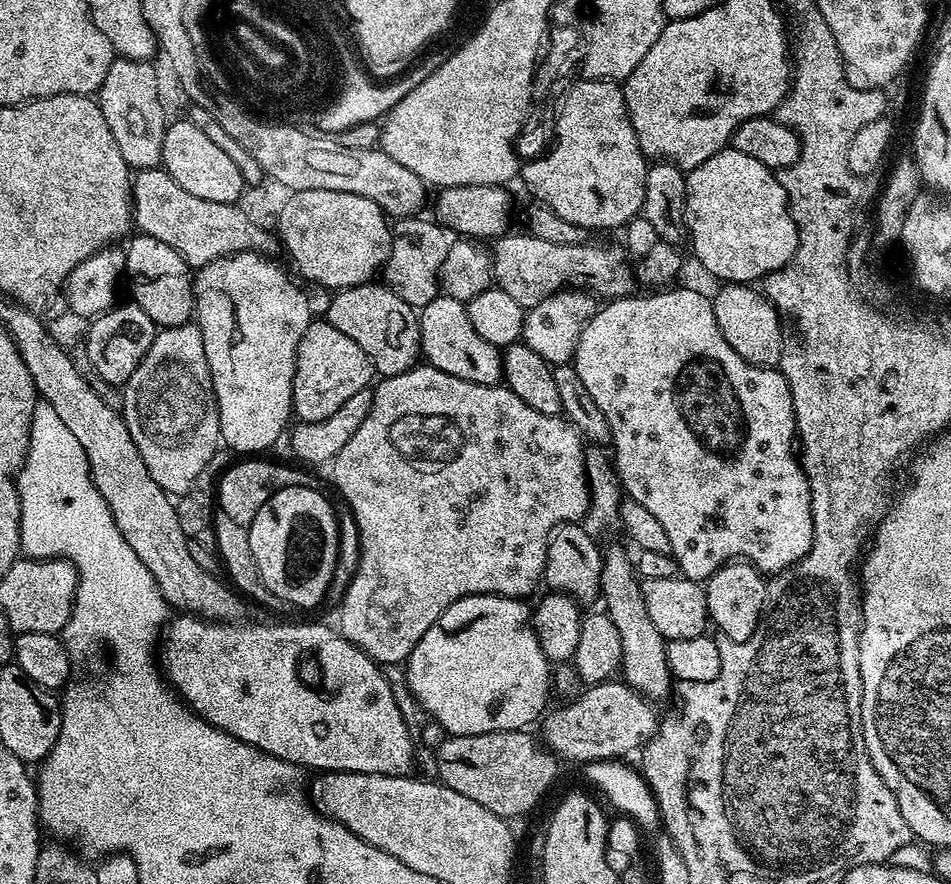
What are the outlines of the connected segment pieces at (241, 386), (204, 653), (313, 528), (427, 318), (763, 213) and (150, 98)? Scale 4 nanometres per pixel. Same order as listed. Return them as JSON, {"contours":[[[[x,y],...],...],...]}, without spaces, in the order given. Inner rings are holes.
{"contours":[[[[235,252],[233,256],[223,256],[217,260],[211,260],[210,263],[199,269],[194,276],[194,320],[200,326],[202,346],[206,350],[206,362],[210,366],[210,374],[212,375],[212,385],[214,386],[216,405],[220,415],[220,438],[225,445],[229,444],[227,447],[233,453],[235,453],[234,451],[240,452],[236,454],[267,453],[264,451],[283,434],[284,427],[286,427],[285,432],[289,427],[288,419],[291,421],[294,416],[292,411],[292,379],[296,369],[298,342],[302,342],[302,334],[306,334],[308,325],[314,319],[312,308],[308,305],[307,294],[274,261],[268,259],[272,258],[258,252]]],[[[196,614],[177,617],[167,625],[158,652],[159,663],[180,699],[215,728],[267,752],[269,756],[277,756],[305,769],[320,768],[316,770],[321,773],[406,776],[413,771],[416,748],[412,745],[412,732],[392,693],[393,685],[384,676],[384,668],[354,646],[354,642],[340,635],[335,627],[205,622]]],[[[283,488],[278,490],[266,502],[266,506],[262,506],[262,510],[258,510],[258,514],[254,514],[254,522],[247,525],[248,537],[250,538],[250,550],[254,550],[254,562],[260,571],[260,577],[264,585],[269,588],[278,598],[282,598],[285,605],[296,608],[312,608],[324,595],[328,592],[328,583],[332,580],[332,571],[336,568],[336,551],[340,548],[340,528],[336,525],[336,512],[332,509],[332,504],[326,497],[316,488]]],[[[437,294],[425,308],[419,309],[418,315],[420,351],[431,367],[475,384],[499,385],[503,381],[504,358],[501,349],[486,342],[486,338],[481,338],[478,330],[474,330],[465,301]]],[[[734,147],[724,148],[687,173],[684,206],[692,252],[710,275],[717,276],[717,281],[760,282],[794,258],[798,230],[788,212],[779,175]]],[[[113,59],[110,70],[106,70],[106,78],[98,93],[102,118],[106,118],[106,126],[110,126],[114,142],[118,142],[118,150],[122,150],[122,158],[132,170],[154,168],[161,163],[162,138],[170,123],[169,117],[164,117],[164,108],[160,105],[160,84],[156,81],[156,72],[152,66],[143,60]]]]}

